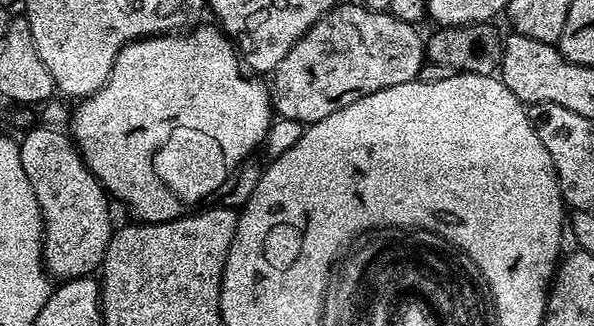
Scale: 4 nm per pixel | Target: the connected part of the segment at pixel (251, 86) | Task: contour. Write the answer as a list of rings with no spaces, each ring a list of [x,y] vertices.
[[[193,27],[191,30],[181,30],[175,34],[161,34],[159,36],[145,36],[142,40],[131,40],[124,49],[118,54],[118,58],[112,67],[110,78],[95,92],[92,96],[85,96],[79,101],[77,108],[73,107],[70,112],[70,135],[79,151],[80,158],[83,160],[88,171],[100,181],[101,188],[109,197],[124,200],[124,204],[131,206],[136,196],[138,185],[145,184],[146,178],[149,177],[150,157],[154,150],[165,142],[169,137],[172,128],[177,125],[185,125],[188,128],[197,128],[202,132],[206,132],[213,138],[220,140],[227,151],[229,151],[232,159],[242,164],[245,160],[253,155],[252,152],[256,147],[258,149],[265,143],[265,136],[268,128],[274,121],[274,109],[272,107],[272,98],[270,95],[269,85],[264,85],[262,81],[255,75],[249,74],[242,67],[241,57],[238,55],[233,43],[224,35],[219,27],[212,28]]]

